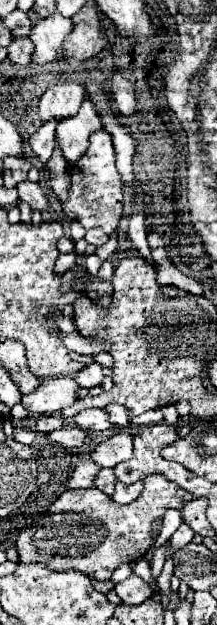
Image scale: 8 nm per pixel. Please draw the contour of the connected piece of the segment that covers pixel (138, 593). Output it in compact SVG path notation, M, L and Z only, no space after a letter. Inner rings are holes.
M132 574L128 580L116 584L116 594L120 596L120 600L128 606L138 606L142 604L146 598L152 596L152 588L136 574Z

